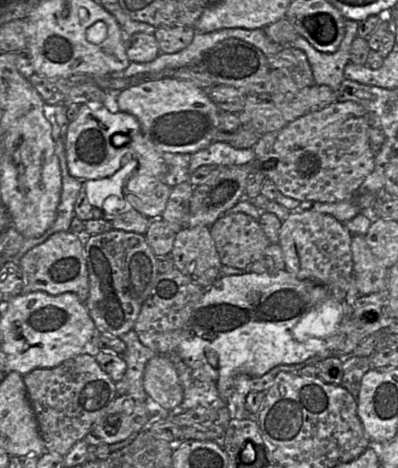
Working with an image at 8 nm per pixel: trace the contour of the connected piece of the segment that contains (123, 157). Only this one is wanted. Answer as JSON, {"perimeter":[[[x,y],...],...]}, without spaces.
{"perimeter":[[[82,104],[80,106],[77,117],[69,123],[68,129],[65,135],[65,155],[67,161],[67,167],[69,173],[74,178],[83,180],[85,197],[89,196],[89,202],[92,206],[103,210],[104,201],[109,196],[116,196],[119,198],[124,198],[124,189],[126,192],[134,193],[136,195],[147,195],[151,193],[154,188],[163,182],[162,178],[166,172],[166,165],[161,152],[156,150],[144,137],[141,131],[141,126],[138,119],[126,112],[118,111],[116,113],[111,113],[103,104]]]}

